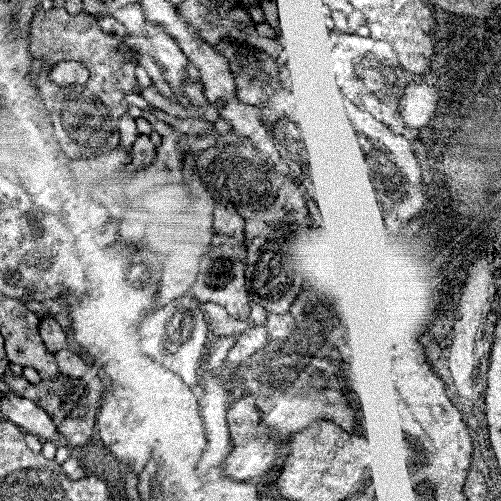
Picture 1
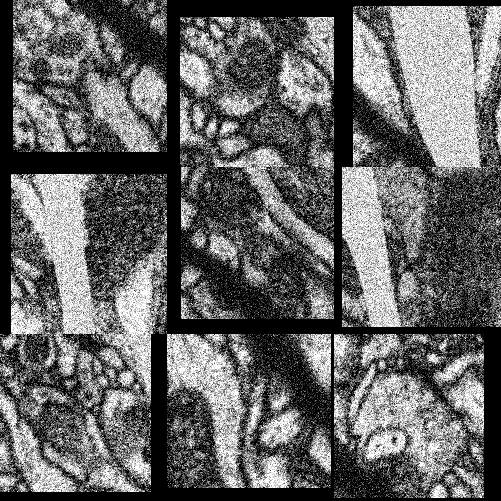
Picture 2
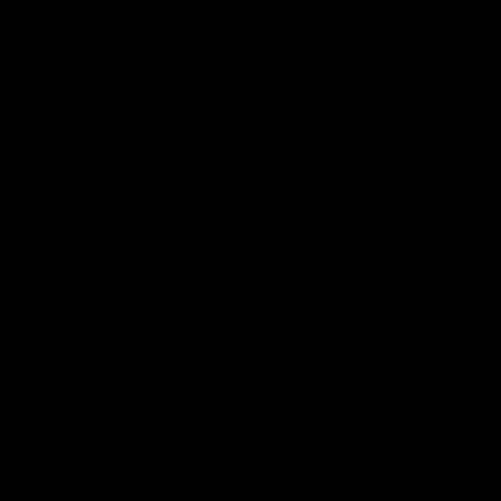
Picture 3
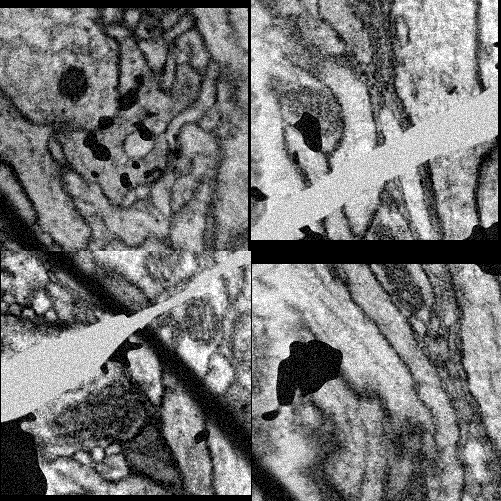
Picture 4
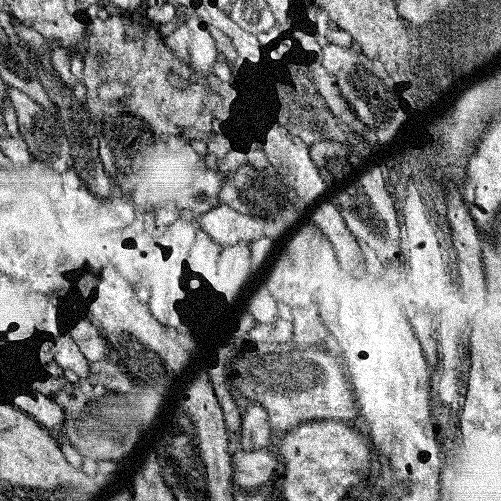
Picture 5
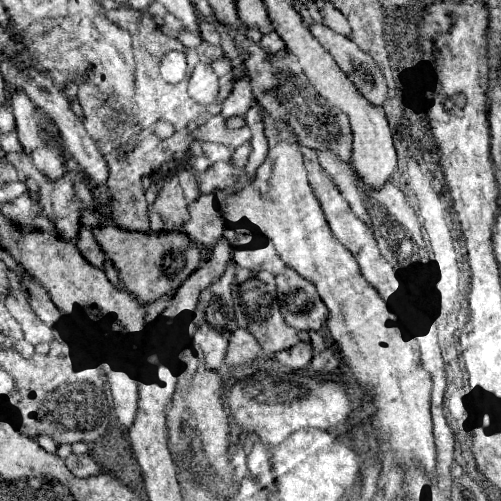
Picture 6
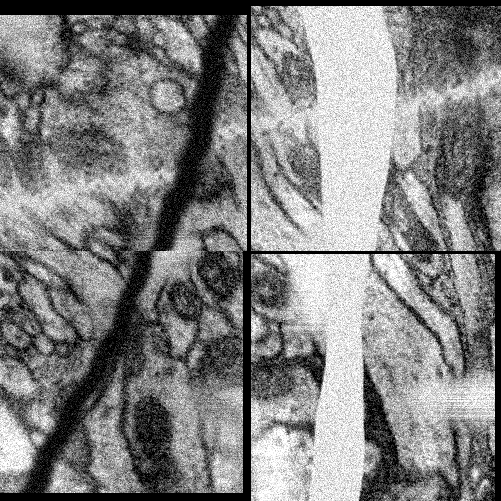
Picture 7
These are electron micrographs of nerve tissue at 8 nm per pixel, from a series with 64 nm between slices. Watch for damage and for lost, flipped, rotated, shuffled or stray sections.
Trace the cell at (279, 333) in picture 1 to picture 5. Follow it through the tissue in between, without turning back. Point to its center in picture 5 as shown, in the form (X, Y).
(309, 329)

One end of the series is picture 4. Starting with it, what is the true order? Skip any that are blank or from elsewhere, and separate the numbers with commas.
4, 6, 7, 5, 2, 1

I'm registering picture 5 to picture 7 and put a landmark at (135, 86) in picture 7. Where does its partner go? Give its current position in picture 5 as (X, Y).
(153, 70)

